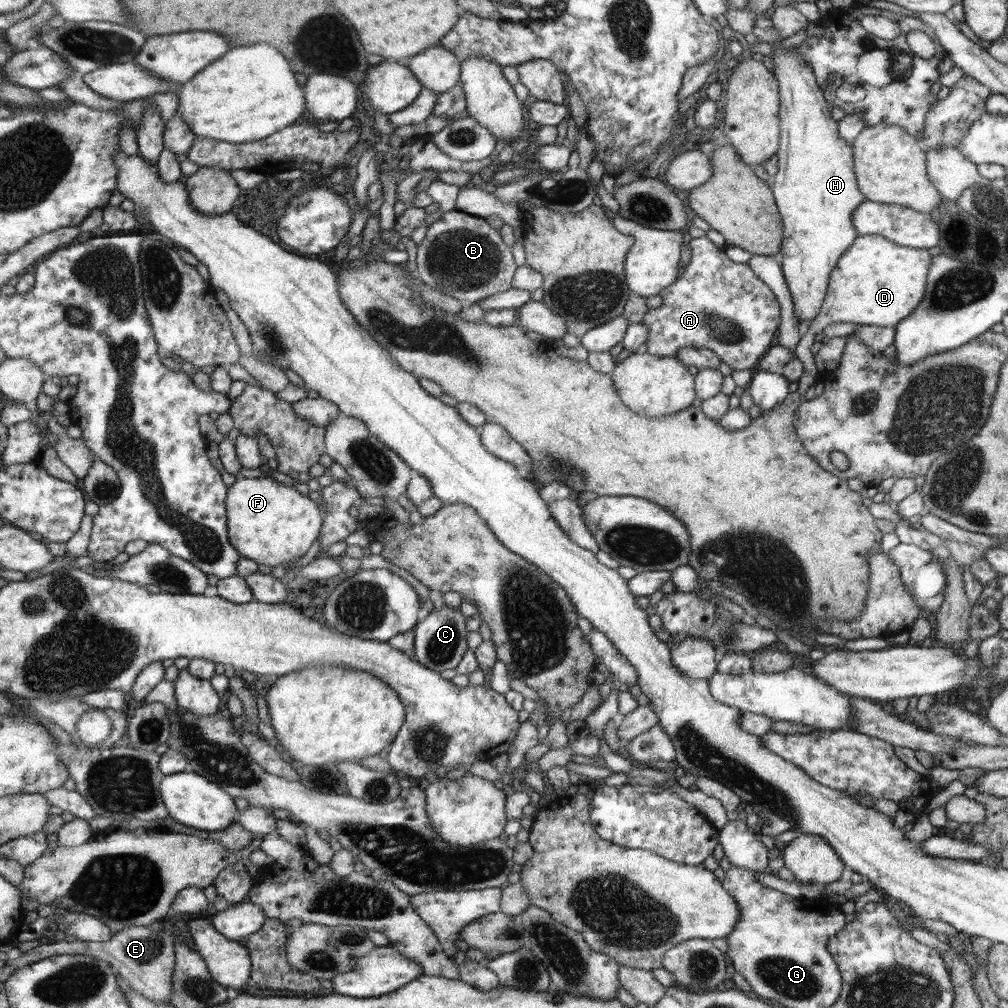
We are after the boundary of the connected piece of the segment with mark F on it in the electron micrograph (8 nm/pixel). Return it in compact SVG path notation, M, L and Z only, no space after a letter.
M270 476L262 478L244 478L239 477L230 488L228 488L228 529L230 530L231 544L235 546L239 556L250 558L257 564L264 566L278 566L293 562L296 558L304 556L314 540L320 536L322 528L322 510L306 496L294 490L294 486L282 486Z

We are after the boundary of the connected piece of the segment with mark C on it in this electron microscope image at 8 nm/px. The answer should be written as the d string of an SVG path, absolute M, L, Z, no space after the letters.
M446 605L440 610L434 609L428 617L424 618L414 626L414 658L420 661L420 664L427 665L435 669L436 672L442 670L452 670L456 668L458 663L462 660L466 649L468 649L466 642L466 620L467 617L462 614L459 608L450 608Z

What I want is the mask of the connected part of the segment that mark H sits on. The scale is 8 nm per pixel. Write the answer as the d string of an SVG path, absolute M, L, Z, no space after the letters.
M762 12L754 19L752 34L762 43L776 46L776 50L765 58L779 82L779 158L778 172L772 177L771 189L775 203L783 217L783 242L778 252L782 273L793 302L794 316L802 322L814 320L820 315L827 294L827 284L831 273L838 266L839 258L858 238L854 225L855 210L867 199L859 188L858 177L854 171L853 143L844 141L838 132L838 122L830 116L830 106L825 99L822 87L817 83L812 67L800 57L796 48L780 48L782 37L772 23L771 12Z

